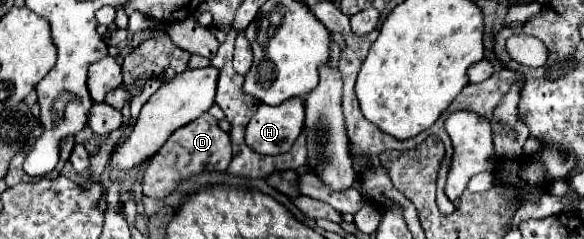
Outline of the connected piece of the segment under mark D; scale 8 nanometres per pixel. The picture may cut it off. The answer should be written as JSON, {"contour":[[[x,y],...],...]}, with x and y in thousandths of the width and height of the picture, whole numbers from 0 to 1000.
{"contour":[[[342,477],[332,510],[305,536],[284,603],[257,661],[257,695],[250,703],[247,728],[247,812],[257,828],[281,828],[288,820],[305,762],[325,745],[336,720],[346,720],[346,703],[356,686],[366,711],[387,711],[397,669],[397,611],[394,611],[394,569],[373,536],[373,510],[366,485]]]}

